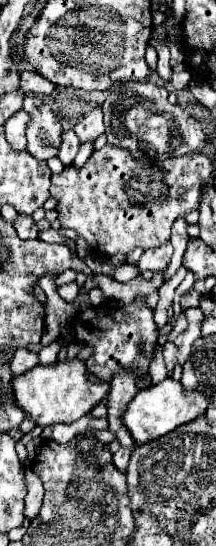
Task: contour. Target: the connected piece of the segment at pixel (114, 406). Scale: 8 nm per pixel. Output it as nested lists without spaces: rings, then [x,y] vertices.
[[[119,372],[111,380],[111,390],[107,394],[107,422],[109,430],[115,432],[121,446],[127,446],[133,450],[133,438],[129,438],[127,430],[121,426],[121,414],[127,406],[127,402],[137,394],[137,378],[133,372]]]

